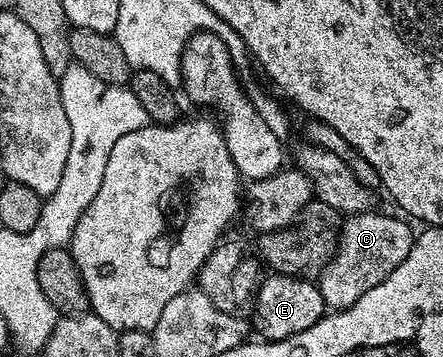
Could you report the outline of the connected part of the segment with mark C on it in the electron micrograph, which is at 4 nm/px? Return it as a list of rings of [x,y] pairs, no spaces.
[[[379,210],[363,211],[347,216],[340,225],[340,240],[332,260],[320,270],[318,286],[324,298],[325,308],[332,311],[344,311],[362,293],[370,293],[374,285],[386,281],[410,253],[414,231],[411,231],[400,219],[392,215],[379,215]]]

